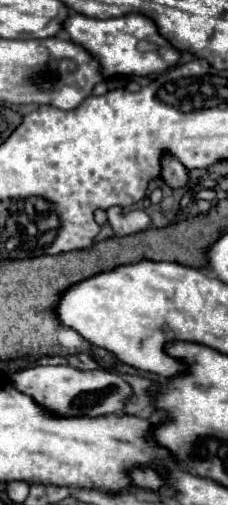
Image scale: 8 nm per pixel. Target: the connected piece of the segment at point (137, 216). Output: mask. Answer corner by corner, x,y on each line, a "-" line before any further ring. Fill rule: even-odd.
110,207
106,215
116,235
132,235
150,227
150,217
142,209
132,209
128,213
122,213
116,207

